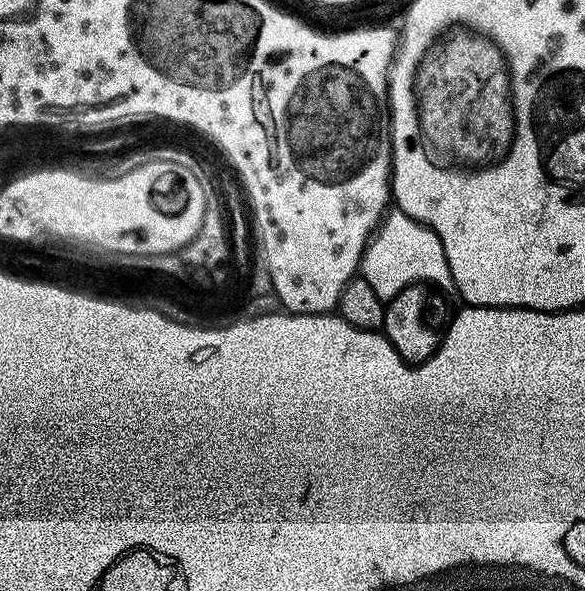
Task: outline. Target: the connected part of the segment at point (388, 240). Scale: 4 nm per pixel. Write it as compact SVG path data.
M400 211L386 212L361 256L359 273L362 278L365 276L370 291L381 303L388 303L404 288L412 285L426 285L445 295L457 292L455 279L451 279L447 255L443 255L443 243L439 235Z

